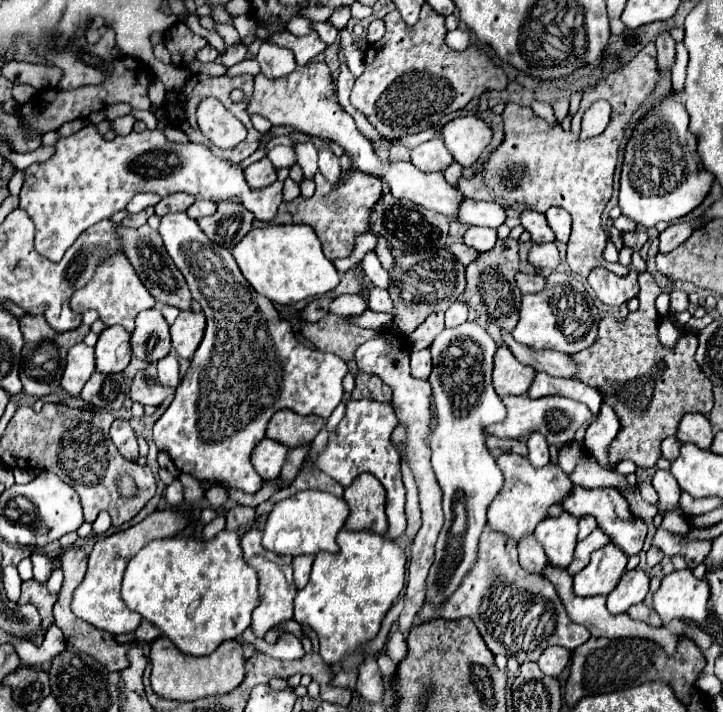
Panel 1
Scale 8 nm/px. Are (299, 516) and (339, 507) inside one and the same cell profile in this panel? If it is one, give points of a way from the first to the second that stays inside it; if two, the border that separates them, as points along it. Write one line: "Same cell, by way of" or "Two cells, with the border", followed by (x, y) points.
Same cell, by way of (318, 510)

